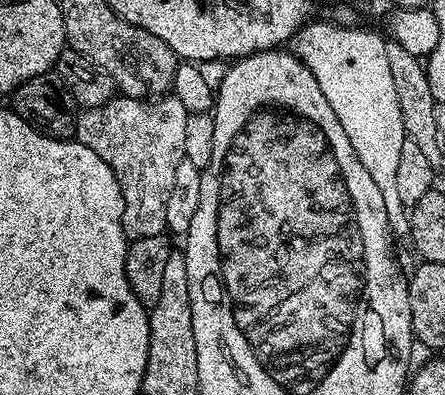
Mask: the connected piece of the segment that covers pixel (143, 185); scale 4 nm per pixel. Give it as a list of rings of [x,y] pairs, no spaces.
[[[172,93],[148,101],[114,97],[98,107],[86,107],[78,114],[76,142],[99,153],[119,181],[125,202],[121,224],[126,240],[155,237],[166,230],[167,196],[175,182],[175,168],[185,159],[189,115]]]

